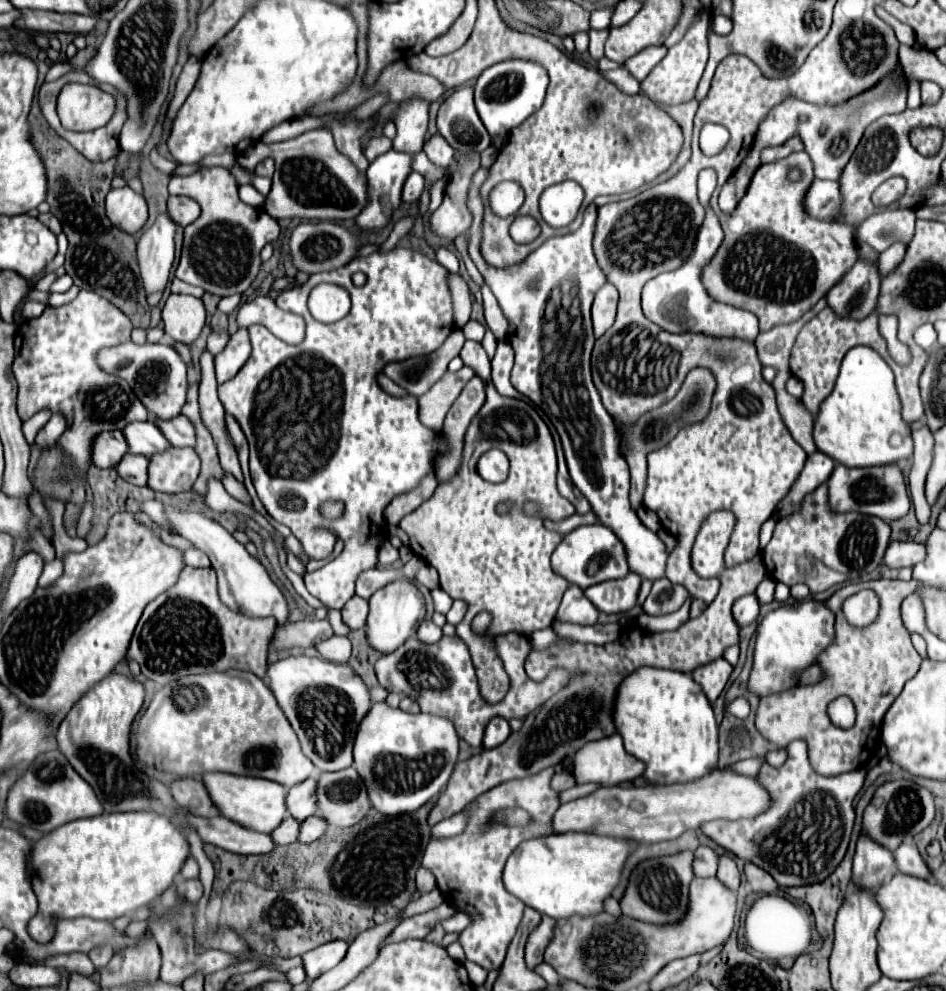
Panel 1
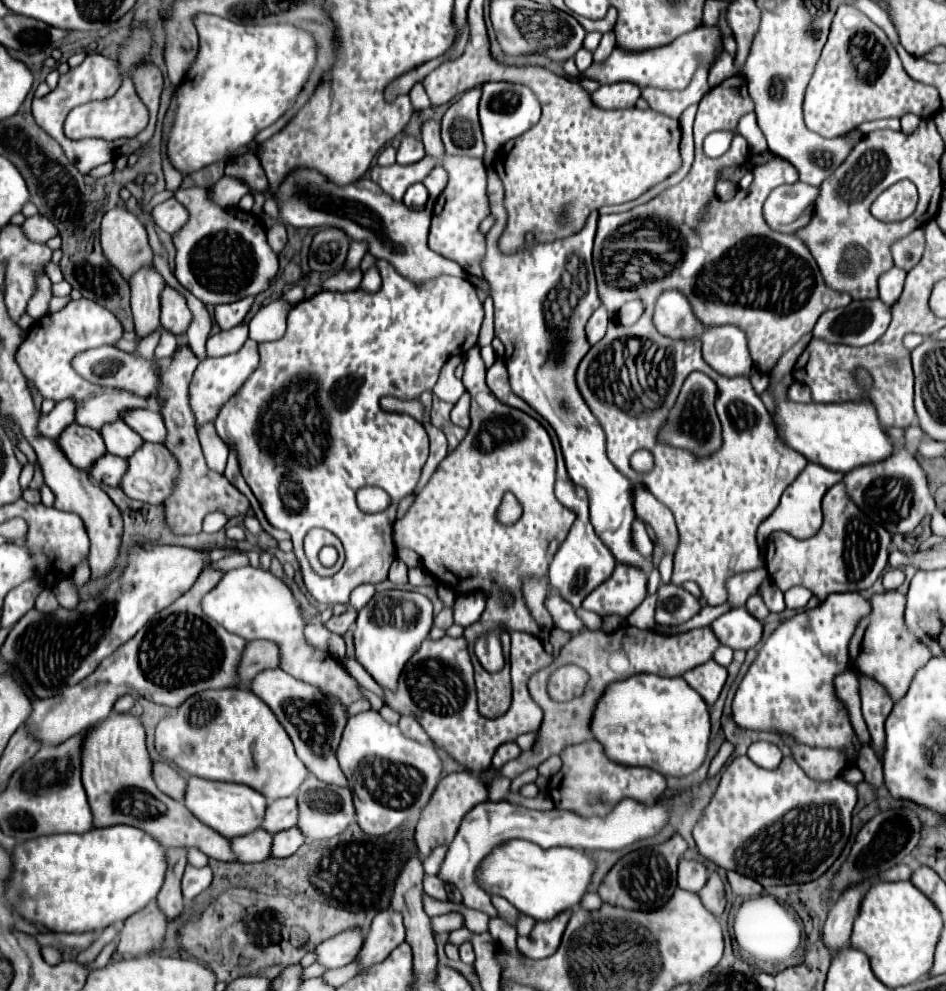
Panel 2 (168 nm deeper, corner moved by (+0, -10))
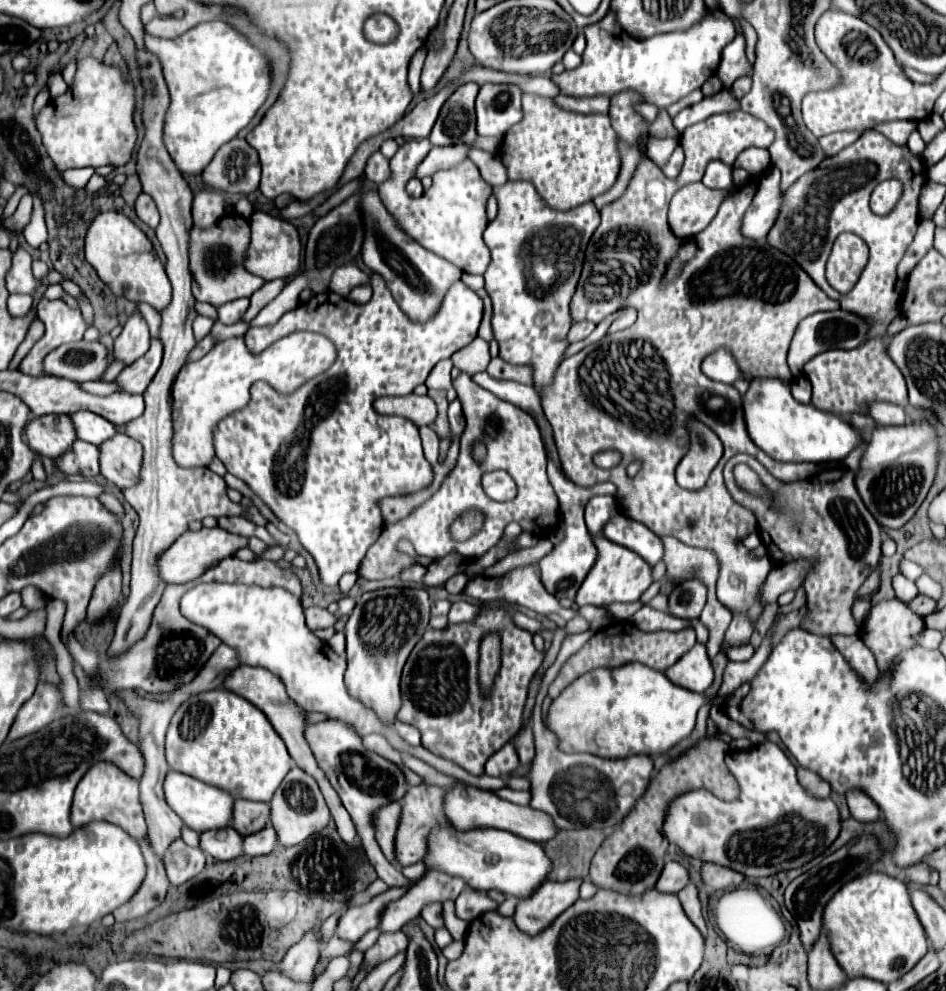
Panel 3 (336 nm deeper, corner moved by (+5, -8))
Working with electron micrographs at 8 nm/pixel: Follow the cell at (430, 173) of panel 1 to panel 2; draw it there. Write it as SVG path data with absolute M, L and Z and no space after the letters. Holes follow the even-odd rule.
M437 166L437 168L423 180L423 184L425 184L425 188L429 190L429 196L431 196L431 198L437 198L437 196L443 192L445 184L447 184L447 172L445 172L441 166Z

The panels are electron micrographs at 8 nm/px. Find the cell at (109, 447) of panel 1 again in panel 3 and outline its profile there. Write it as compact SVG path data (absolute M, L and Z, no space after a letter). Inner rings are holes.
M66 414L40 416L30 420L28 428L24 430L24 436L34 452L38 452L40 456L48 456L52 460L70 450L72 444L78 440L74 422Z

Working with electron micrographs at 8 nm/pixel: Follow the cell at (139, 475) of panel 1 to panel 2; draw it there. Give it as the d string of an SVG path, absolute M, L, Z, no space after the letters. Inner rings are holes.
M107 452L105 458L99 458L99 462L93 464L93 470L89 470L89 476L101 484L119 486L119 480L125 474L125 468L127 468L125 458L117 458Z

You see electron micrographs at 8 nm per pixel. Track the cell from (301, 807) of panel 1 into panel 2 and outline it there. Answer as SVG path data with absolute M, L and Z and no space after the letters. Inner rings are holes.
M293 796L275 800L265 810L265 822L261 822L261 828L267 832L281 832L287 828L293 828L297 824L297 800Z

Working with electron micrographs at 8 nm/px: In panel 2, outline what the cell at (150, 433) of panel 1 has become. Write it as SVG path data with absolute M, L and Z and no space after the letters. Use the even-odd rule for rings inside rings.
M113 422L109 426L103 426L99 434L105 442L107 452L121 458L129 458L143 444L141 436L133 432L125 422Z

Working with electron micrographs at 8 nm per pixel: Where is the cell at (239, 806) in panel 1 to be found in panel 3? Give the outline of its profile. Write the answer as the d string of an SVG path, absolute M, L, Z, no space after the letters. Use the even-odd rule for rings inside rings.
M170 770L166 780L164 780L164 794L168 800L168 806L184 820L186 826L194 828L196 832L206 832L206 830L214 830L214 828L226 828L232 824L234 818L234 802L236 798L216 786L204 784L188 774Z

